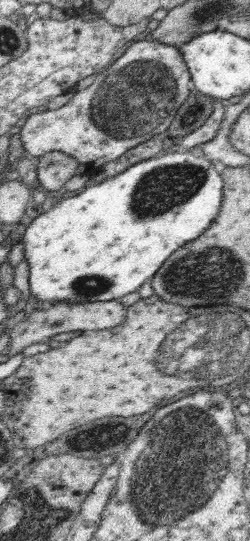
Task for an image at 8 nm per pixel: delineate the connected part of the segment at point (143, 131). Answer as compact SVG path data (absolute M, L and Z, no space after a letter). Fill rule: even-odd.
M151 38L147 40L139 41L136 40L131 44L126 51L120 56L116 61L112 62L112 65L106 67L102 72L98 73L95 82L90 85L87 89L76 90L74 96L60 108L55 110L46 110L45 112L31 112L27 115L20 129L20 140L22 140L22 146L24 146L25 151L28 151L34 157L40 157L41 155L50 153L52 150L61 151L70 157L73 157L77 161L77 173L85 173L92 175L98 169L104 167L105 164L114 161L116 158L119 158L121 155L124 155L126 151L132 149L135 145L144 143L147 139L167 131L169 125L172 123L172 120L175 118L176 112L179 110L179 107L184 103L184 100L188 97L188 94L192 91L192 76L188 72L188 67L182 59L181 51L177 46L169 46L168 44L163 44L156 42Z

